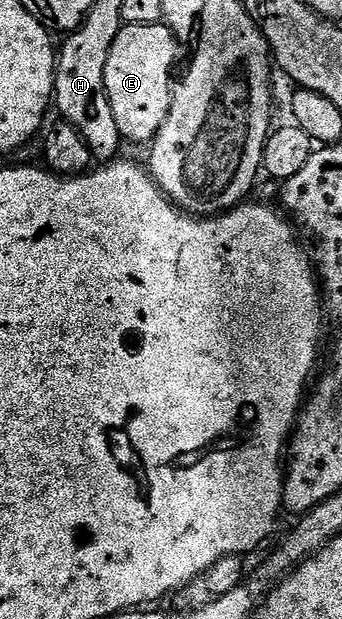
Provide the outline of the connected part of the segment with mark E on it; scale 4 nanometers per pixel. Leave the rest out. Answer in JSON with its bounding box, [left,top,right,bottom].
[105,23,178,145]

